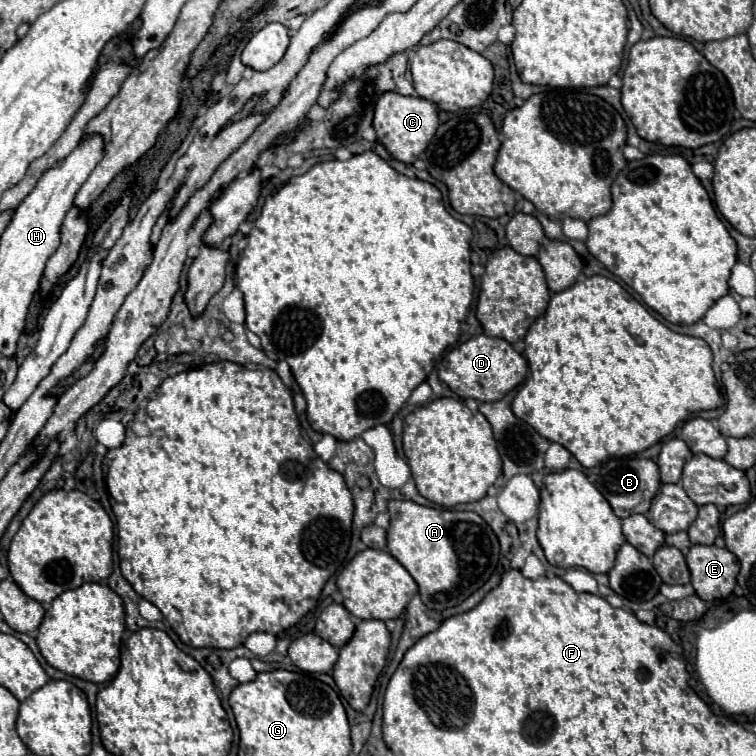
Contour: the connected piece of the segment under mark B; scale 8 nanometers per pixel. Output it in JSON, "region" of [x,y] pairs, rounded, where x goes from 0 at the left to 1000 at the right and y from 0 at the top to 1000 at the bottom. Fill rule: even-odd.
{"region":[[[836,603],[807,606],[807,608],[794,614],[791,632],[786,635],[786,643],[807,664],[807,669],[817,685],[828,685],[828,683],[836,683],[841,677],[854,680],[862,659],[868,656],[868,651],[873,646],[873,624],[870,624],[870,616],[865,608],[836,606]]]}

